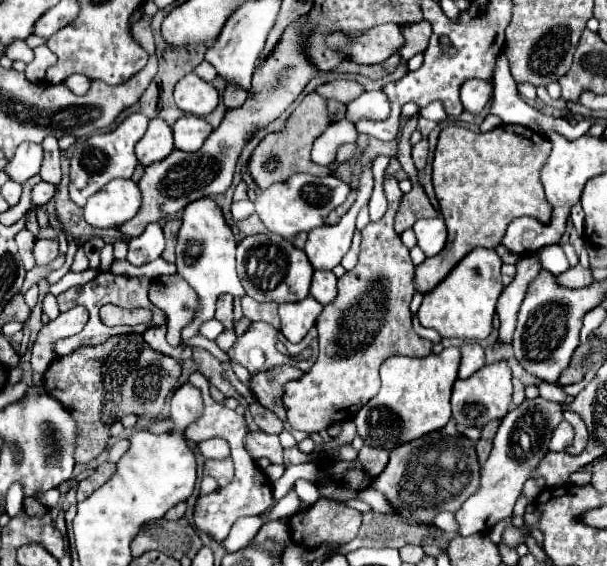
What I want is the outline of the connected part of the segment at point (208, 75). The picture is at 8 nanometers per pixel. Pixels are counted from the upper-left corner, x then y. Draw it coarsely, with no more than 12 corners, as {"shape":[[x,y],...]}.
{"shape":[[201,62],[195,74],[213,82],[217,70],[209,62]]}

